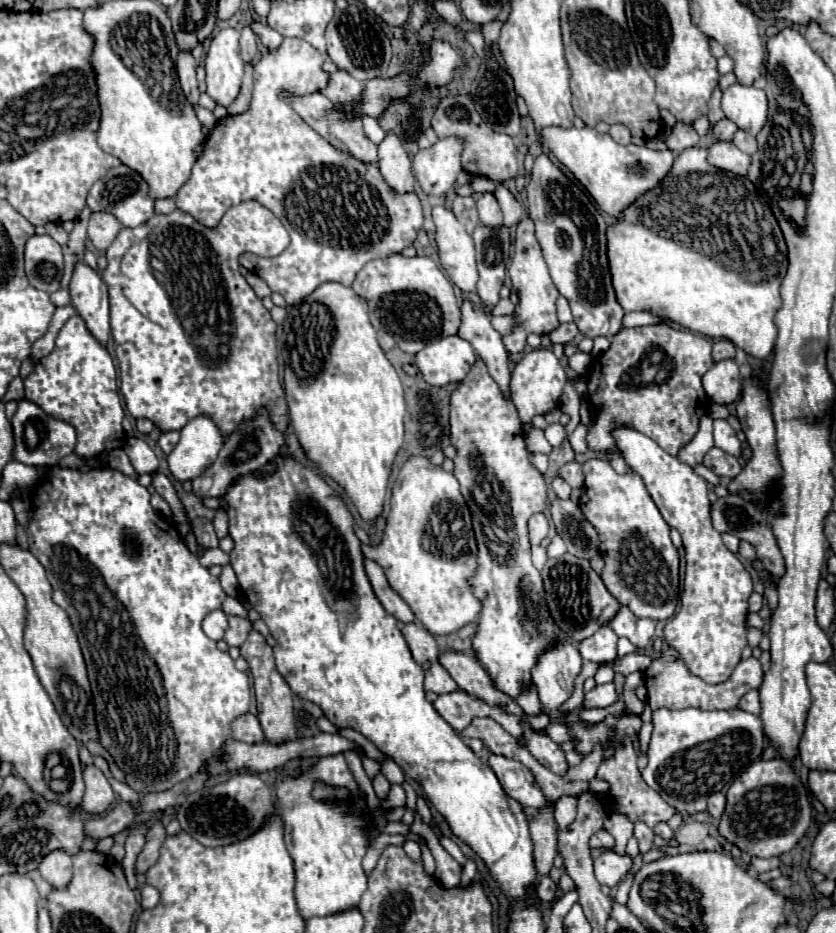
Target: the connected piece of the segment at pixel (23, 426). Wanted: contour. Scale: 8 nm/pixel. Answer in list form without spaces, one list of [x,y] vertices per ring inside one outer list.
[[[20,400],[18,410],[12,418],[14,428],[14,458],[28,466],[54,466],[60,458],[72,454],[76,444],[76,432],[66,422],[48,416],[38,404]]]

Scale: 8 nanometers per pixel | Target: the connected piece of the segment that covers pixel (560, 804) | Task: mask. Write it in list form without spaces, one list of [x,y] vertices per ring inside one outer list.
[[[568,794],[568,796],[560,796],[556,800],[556,808],[554,808],[554,820],[556,824],[560,824],[560,828],[568,826],[574,818],[576,818],[576,796]]]

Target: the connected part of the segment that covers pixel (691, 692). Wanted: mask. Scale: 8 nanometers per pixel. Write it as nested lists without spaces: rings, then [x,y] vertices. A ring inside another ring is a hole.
[[[668,648],[662,652],[648,670],[644,670],[644,684],[648,688],[648,704],[652,710],[656,708],[670,708],[670,710],[680,710],[680,708],[700,708],[700,710],[732,710],[738,706],[738,700],[754,688],[760,688],[762,684],[762,668],[760,662],[752,656],[748,660],[740,660],[740,664],[734,668],[732,676],[722,682],[722,684],[706,684],[698,676],[690,674],[684,660],[674,648]]]

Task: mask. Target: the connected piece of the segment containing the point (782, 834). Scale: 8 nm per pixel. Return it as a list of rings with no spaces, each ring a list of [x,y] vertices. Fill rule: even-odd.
[[[784,758],[750,764],[728,788],[728,804],[720,820],[720,834],[750,856],[770,858],[792,850],[808,832],[812,804],[806,784]]]

